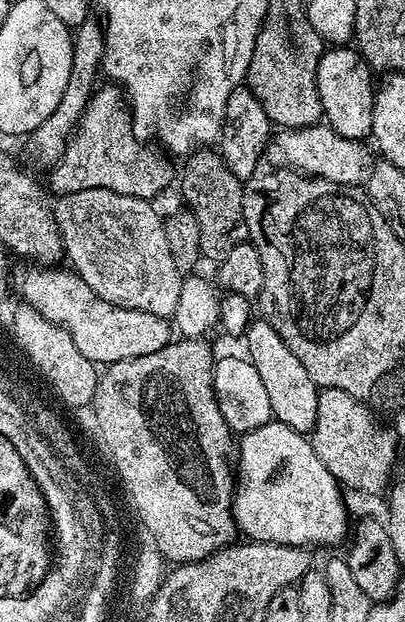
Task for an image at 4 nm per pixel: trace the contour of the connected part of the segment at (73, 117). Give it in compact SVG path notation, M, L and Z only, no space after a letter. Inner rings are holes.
M88 20L83 26L77 27L73 31L74 55L72 56L71 76L68 78L67 86L63 89L62 99L59 106L54 112L39 127L36 127L34 132L29 135L28 141L30 146L34 149L34 158L40 165L45 168L53 167L54 163L61 158L63 152L66 150L66 144L70 141L74 131L78 128L78 121L82 118L82 113L86 110L87 104L90 102L90 95L96 89L98 74L100 78L100 71L102 70L102 57L106 54L106 36L101 25L98 26L94 20Z

